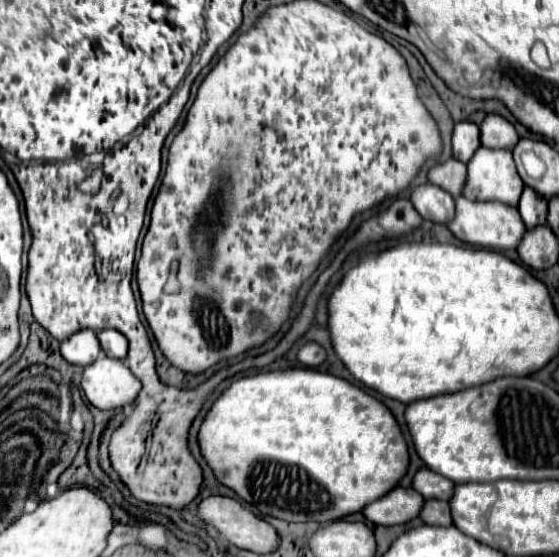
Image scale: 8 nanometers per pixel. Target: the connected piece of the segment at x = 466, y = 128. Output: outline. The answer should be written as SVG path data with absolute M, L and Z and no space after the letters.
M457 122L453 128L453 136L451 136L451 150L453 150L453 158L461 160L461 162L469 162L469 158L473 156L473 150L477 150L479 146L479 126L473 122Z

